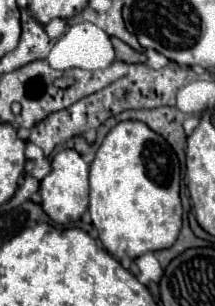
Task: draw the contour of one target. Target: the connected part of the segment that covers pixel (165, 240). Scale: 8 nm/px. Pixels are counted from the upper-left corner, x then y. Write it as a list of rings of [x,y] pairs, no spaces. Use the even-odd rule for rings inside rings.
[[[140,120],[118,122],[100,144],[94,162],[90,164],[90,216],[98,230],[98,238],[114,258],[138,258],[146,252],[170,248],[182,228],[180,202],[180,164],[172,146]]]

